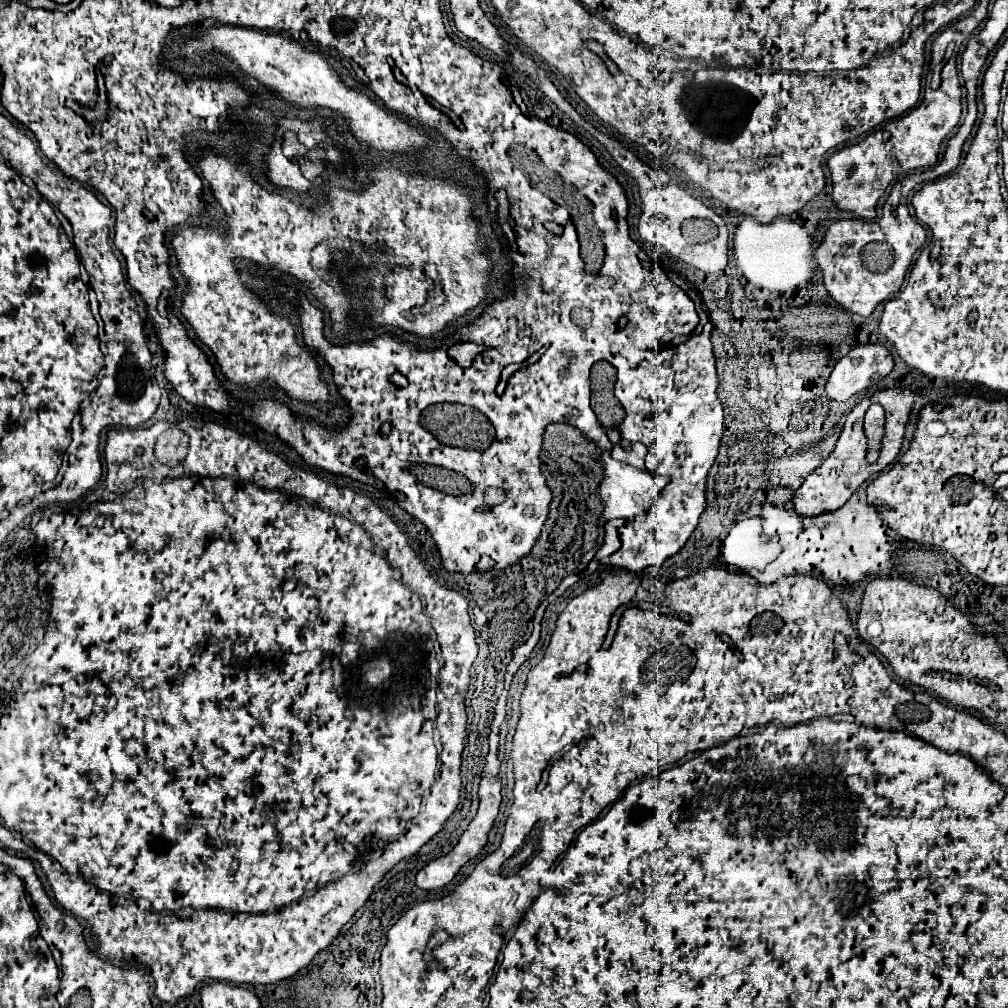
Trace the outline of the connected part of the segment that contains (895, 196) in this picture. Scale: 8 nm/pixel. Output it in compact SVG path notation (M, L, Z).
M919 174L899 180L887 196L879 220L837 220L827 228L823 242L815 248L813 256L823 272L825 290L847 310L859 316L869 316L879 302L899 292L913 254L923 246L927 234L925 228L909 214L893 216L893 210L895 206L899 208L899 204L905 202L905 192L911 192L919 182Z

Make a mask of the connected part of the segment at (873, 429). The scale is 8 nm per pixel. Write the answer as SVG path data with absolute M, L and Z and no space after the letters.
M873 404L865 414L865 434L869 440L869 458L877 458L877 440L884 434L885 412L880 404Z

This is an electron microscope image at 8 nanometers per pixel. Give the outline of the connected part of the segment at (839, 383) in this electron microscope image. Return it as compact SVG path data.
M881 344L855 346L847 356L843 356L835 364L827 380L831 388L827 390L825 384L825 392L831 400L845 402L857 392L881 382L891 370L893 370L893 358L887 348L883 348Z

